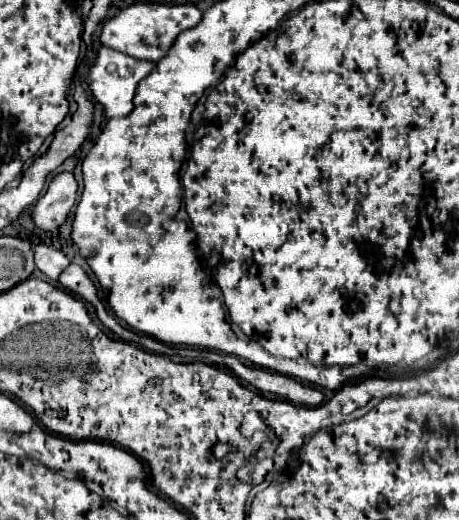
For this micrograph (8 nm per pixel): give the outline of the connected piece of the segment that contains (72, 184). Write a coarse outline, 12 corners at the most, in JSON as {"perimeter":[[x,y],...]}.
{"perimeter":[[72,172],[52,178],[32,218],[42,230],[58,228],[78,194]]}

